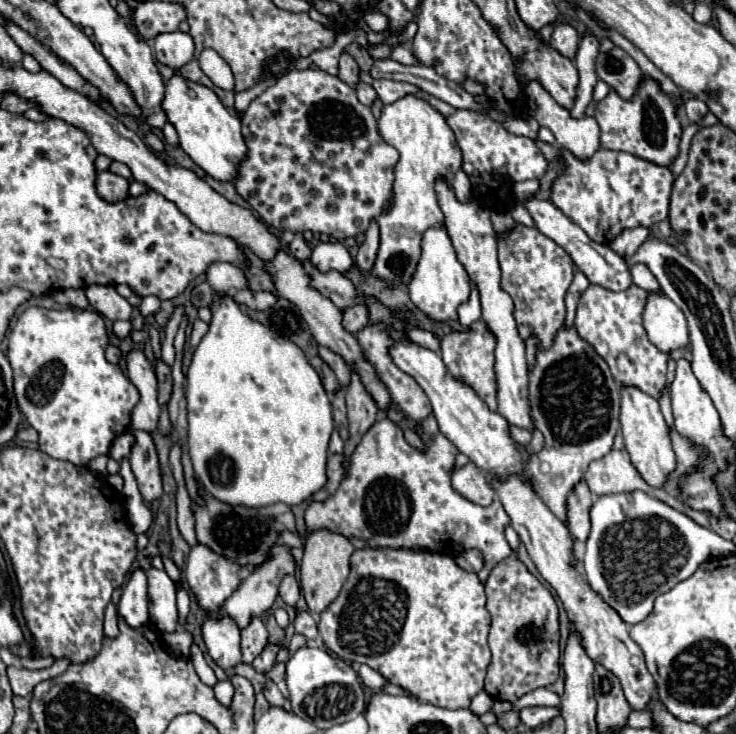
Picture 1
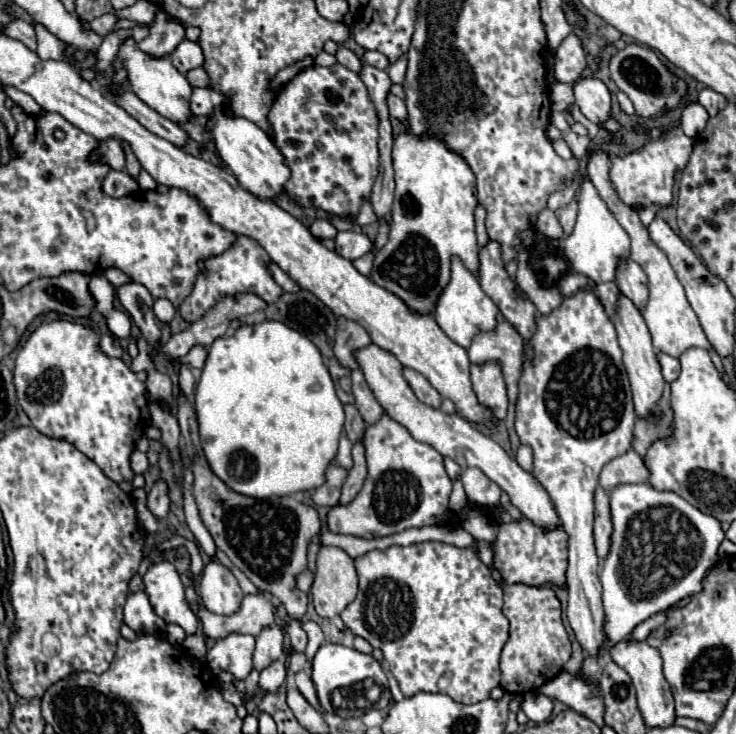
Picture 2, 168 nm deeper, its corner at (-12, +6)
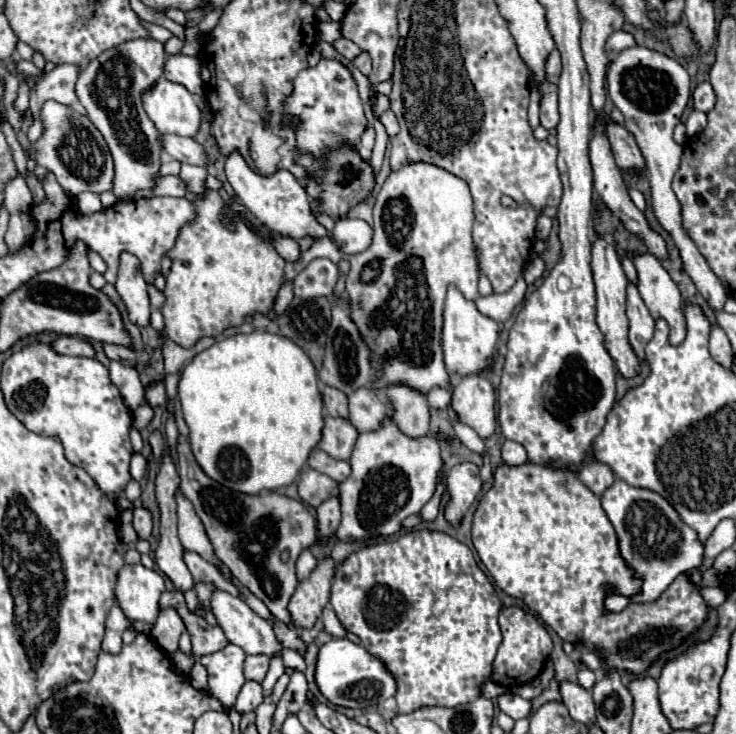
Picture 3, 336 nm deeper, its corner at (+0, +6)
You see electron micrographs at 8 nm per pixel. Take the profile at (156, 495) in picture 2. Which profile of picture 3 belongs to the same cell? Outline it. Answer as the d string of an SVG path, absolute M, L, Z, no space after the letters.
M136 508L134 510L134 530L140 540L148 540L152 532L152 516L146 508Z

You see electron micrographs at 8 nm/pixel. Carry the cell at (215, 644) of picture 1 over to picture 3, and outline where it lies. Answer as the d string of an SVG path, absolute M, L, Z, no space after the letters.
M228 644L216 654L200 658L202 666L206 666L208 670L208 692L214 698L218 698L226 710L234 706L236 696L246 682L242 674L244 658L246 658L244 650L240 650L240 646L234 644Z

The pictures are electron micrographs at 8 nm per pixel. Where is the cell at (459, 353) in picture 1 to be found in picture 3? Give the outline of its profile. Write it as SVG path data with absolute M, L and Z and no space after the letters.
M464 376L452 392L452 408L458 420L484 440L496 430L496 394L486 376Z

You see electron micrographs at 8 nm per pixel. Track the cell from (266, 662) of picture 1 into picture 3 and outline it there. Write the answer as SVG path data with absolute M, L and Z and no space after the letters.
M246 682L238 694L234 708L240 714L248 714L248 712L254 712L262 700L264 700L262 686L258 682Z

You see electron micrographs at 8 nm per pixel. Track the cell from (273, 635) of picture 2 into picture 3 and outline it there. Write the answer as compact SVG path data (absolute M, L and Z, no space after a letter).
M246 656L246 662L244 662L246 680L262 682L268 672L268 664L270 664L268 656Z

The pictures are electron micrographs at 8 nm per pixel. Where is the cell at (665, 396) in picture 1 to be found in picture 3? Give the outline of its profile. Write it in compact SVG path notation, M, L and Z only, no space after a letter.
M634 284L628 286L628 302L626 302L626 314L630 322L628 340L634 348L636 356L644 360L644 346L650 342L654 334L654 318L650 316L648 308L644 306L644 300L638 294L638 288Z

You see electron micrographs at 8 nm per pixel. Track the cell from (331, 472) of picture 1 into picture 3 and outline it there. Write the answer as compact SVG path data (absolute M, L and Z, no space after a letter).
M304 468L300 478L302 478L302 480L298 480L300 498L304 504L308 504L312 508L318 508L324 500L338 494L338 484L322 472L316 472L312 468Z

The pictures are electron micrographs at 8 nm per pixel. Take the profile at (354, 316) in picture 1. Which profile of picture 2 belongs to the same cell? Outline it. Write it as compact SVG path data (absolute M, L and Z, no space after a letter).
M338 318L336 324L336 346L334 346L334 354L338 358L338 362L346 368L358 368L356 360L352 358L352 352L356 348L368 346L370 344L370 336L364 330L364 326L360 326L358 322L352 322L348 318Z

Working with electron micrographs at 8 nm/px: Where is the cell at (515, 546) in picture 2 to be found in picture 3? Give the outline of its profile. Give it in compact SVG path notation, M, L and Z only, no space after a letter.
M526 462L526 464L520 464L520 466L498 466L496 472L494 472L494 484L492 488L480 498L478 502L478 508L474 512L474 524L472 524L472 542L474 542L474 548L478 550L478 556L482 560L482 564L488 568L488 572L492 574L492 578L496 580L496 584L512 598L518 598L522 600L530 610L538 612L538 616L562 638L562 640L568 640L576 646L576 650L584 650L584 648L592 648L592 650L600 650L602 652L602 666L606 668L606 672L626 672L630 676L642 676L658 658L662 652L670 652L674 650L676 646L684 644L686 638L690 638L696 630L702 628L702 624L706 622L708 618L708 604L704 602L702 594L700 594L700 588L696 584L692 584L692 580L686 576L686 574L680 574L666 590L664 594L660 596L660 600L654 600L654 602L644 602L644 604L628 604L622 612L608 612L604 608L604 598L606 598L606 586L612 588L612 592L620 594L620 596L634 596L642 590L642 578L636 578L634 576L634 570L626 564L626 560L620 556L620 548L618 548L618 536L616 536L616 530L612 526L612 522L608 520L604 508L600 506L600 498L596 494L592 494L592 490L588 490L580 478L568 470L568 468L552 468L552 466L536 466L532 462Z

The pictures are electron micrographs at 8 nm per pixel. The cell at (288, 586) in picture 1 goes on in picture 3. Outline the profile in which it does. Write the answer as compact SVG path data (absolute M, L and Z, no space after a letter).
M304 550L304 554L296 562L298 580L306 580L310 576L310 572L316 568L316 564L318 564L318 560L312 556L312 552L310 550Z

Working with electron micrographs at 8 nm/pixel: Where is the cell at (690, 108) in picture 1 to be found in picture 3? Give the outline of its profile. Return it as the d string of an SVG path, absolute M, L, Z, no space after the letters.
M710 82L698 84L692 98L694 98L694 108L700 110L700 112L710 112L714 108L714 104L716 104L716 94L714 94Z

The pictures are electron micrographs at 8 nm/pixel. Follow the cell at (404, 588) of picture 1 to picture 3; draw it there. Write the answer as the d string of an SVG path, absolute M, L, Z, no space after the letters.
M412 530L404 536L400 536L394 542L380 542L374 546L366 546L360 548L358 552L350 554L340 568L334 574L334 582L332 582L332 592L330 592L330 604L338 616L338 620L342 622L342 626L348 632L354 632L362 646L376 654L386 666L388 670L394 674L396 682L398 682L398 692L396 692L396 702L398 702L398 712L400 714L410 714L418 708L424 706L444 706L444 708L456 708L460 704L468 704L474 702L480 696L480 686L482 682L486 682L492 676L492 660L496 656L496 650L502 642L502 634L500 634L500 626L498 626L498 614L502 610L502 602L494 590L494 586L490 584L490 580L486 578L486 574L478 568L472 550L462 544L460 540L444 534L444 532L434 532L434 530Z

